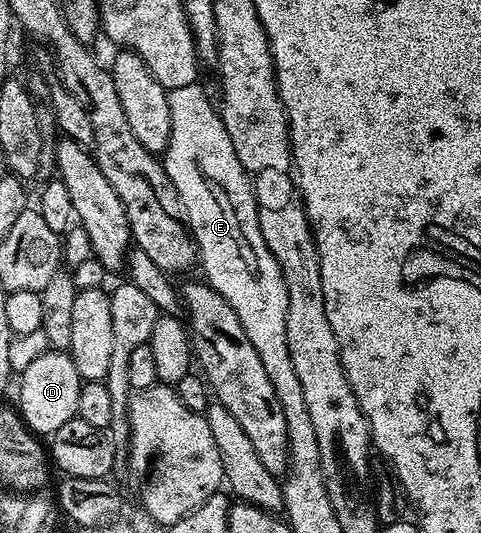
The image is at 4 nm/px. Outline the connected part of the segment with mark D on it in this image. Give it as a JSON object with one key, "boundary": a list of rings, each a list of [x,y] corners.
{"boundary":[[[48,349],[35,358],[18,376],[19,379],[19,411],[21,421],[36,436],[50,437],[55,434],[65,421],[77,416],[77,393],[81,393],[83,383],[77,373],[77,365],[73,365],[67,351]]]}

